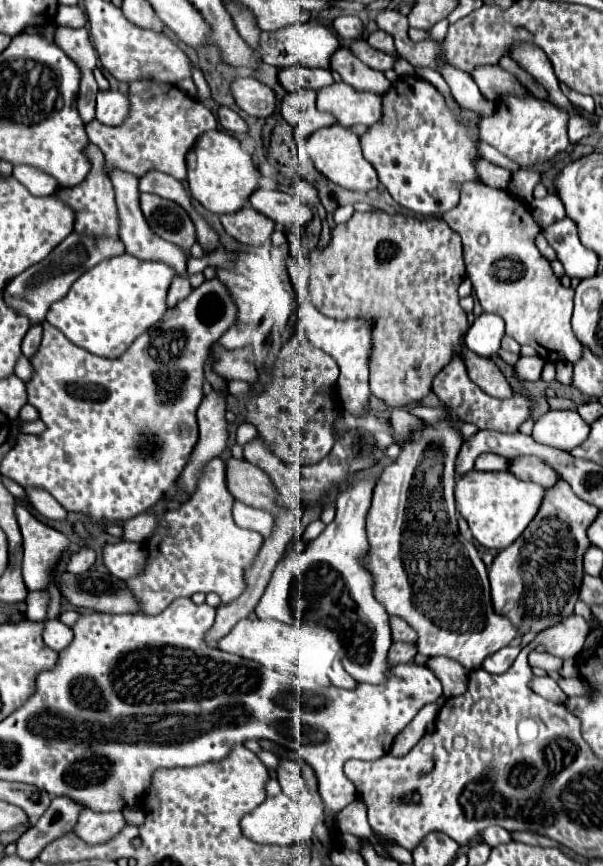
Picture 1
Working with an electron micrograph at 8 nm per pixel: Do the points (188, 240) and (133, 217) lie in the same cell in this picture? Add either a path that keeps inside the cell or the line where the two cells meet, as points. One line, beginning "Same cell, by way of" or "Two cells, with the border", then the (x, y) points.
Two cells, with the border (142, 193), (140, 195), (141, 210), (151, 230), (163, 238), (163, 240), (176, 244), (179, 248), (184, 248), (184, 250)

